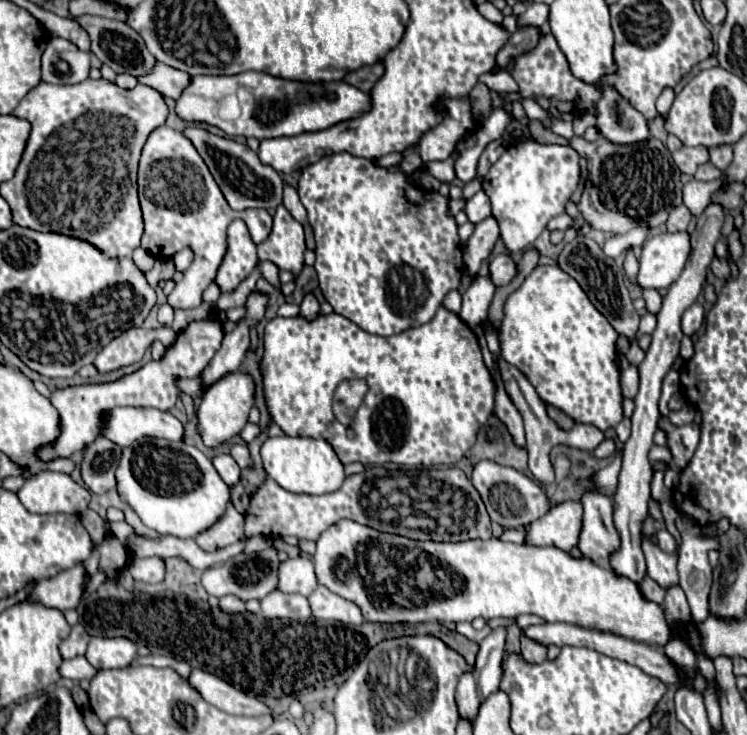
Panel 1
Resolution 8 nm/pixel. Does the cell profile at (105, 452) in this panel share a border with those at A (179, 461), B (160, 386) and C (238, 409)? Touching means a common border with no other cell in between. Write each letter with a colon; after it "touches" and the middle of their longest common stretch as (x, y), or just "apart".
A: touches (117, 468)
B: touches (89, 444)
C: apart

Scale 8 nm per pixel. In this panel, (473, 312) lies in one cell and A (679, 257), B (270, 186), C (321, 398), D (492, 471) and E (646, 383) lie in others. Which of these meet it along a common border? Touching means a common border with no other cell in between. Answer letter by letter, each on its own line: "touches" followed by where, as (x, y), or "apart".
A: apart
B: apart
C: touches (464, 321)
D: apart
E: apart

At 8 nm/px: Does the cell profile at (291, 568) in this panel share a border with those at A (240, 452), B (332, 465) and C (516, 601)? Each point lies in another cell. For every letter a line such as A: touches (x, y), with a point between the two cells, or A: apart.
A: apart
B: apart
C: touches (314, 570)

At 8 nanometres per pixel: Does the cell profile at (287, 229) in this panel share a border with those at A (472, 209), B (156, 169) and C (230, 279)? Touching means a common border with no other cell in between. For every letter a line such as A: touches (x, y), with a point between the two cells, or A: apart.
A: apart
B: touches (269, 232)
C: touches (257, 253)

